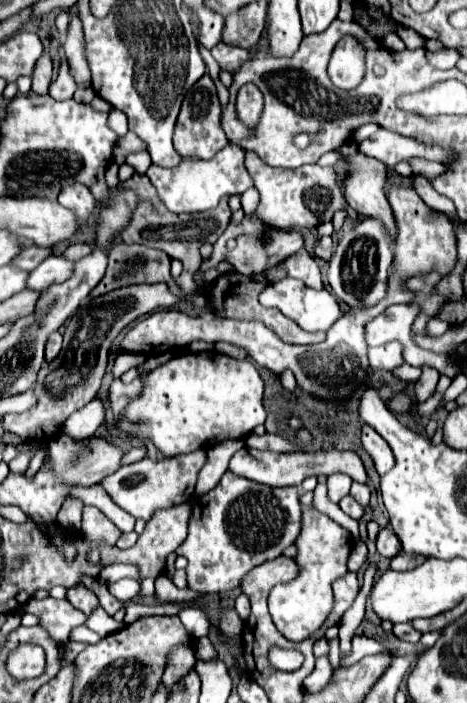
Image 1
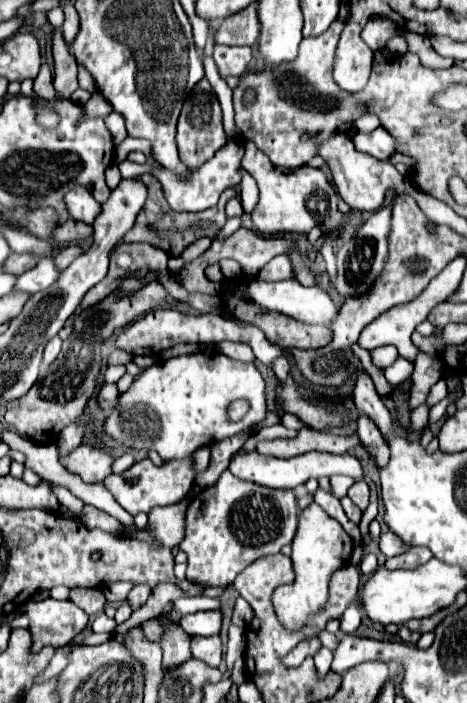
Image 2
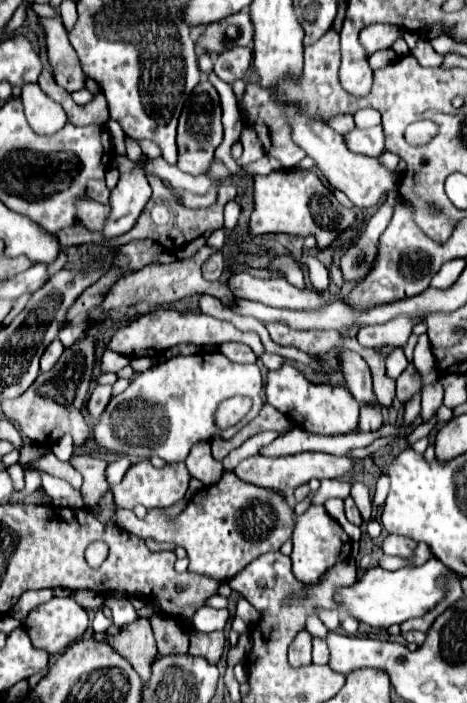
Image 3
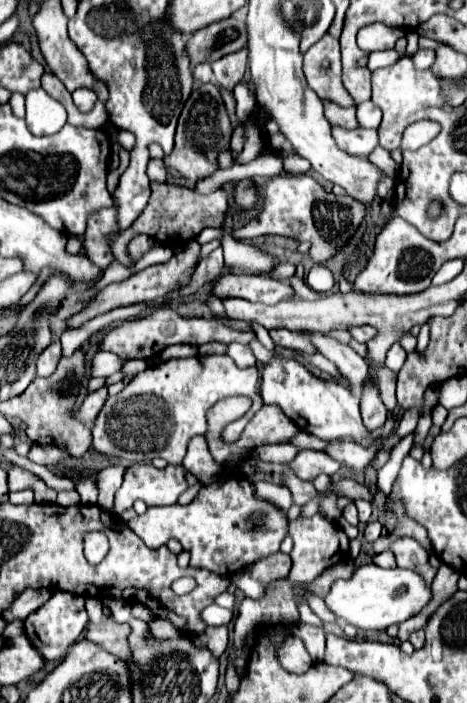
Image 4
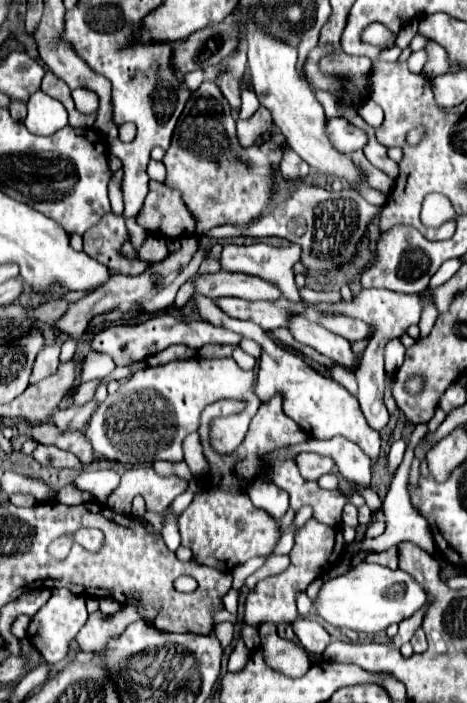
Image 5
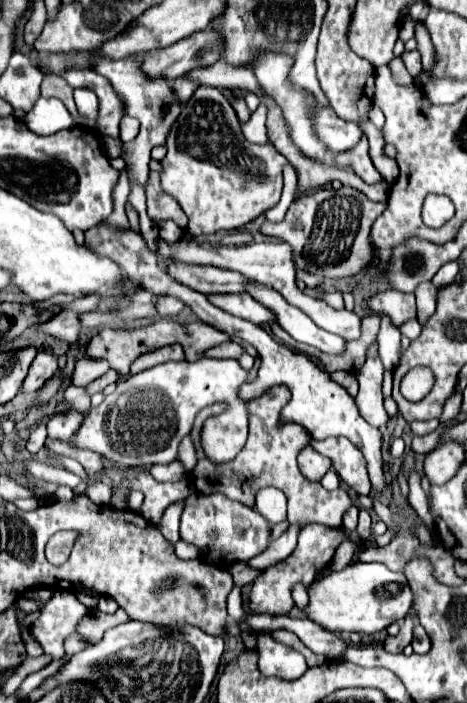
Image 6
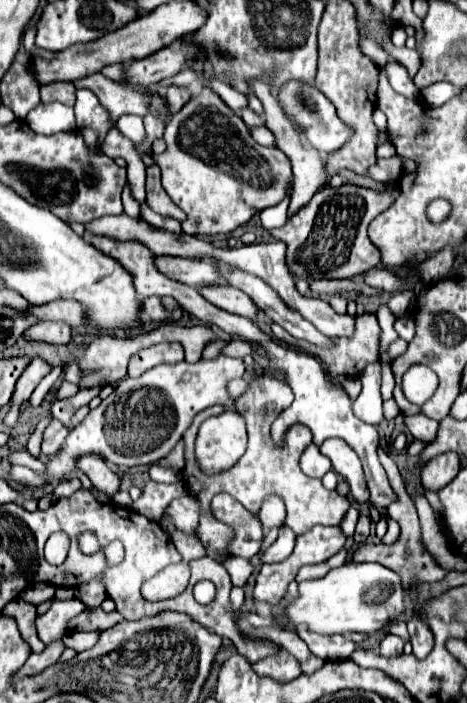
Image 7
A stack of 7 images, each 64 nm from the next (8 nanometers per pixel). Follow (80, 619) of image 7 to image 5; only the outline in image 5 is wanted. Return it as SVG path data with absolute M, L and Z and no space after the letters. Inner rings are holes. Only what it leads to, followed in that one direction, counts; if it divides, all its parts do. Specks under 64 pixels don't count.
M126 606L122 610L118 610L116 614L112 616L104 616L102 612L94 612L88 616L88 622L84 624L84 628L78 632L76 636L76 642L80 644L82 650L86 652L96 652L96 650L102 650L108 642L108 638L120 634L130 622L138 620L140 614Z

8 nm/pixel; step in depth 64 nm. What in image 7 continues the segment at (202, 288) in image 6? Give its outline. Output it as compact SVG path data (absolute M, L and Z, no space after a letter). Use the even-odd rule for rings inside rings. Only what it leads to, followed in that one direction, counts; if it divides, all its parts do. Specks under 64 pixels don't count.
M154 256L156 268L164 272L164 276L184 282L188 286L212 286L212 284L226 284L222 276L210 262L200 260L184 260L178 256Z

